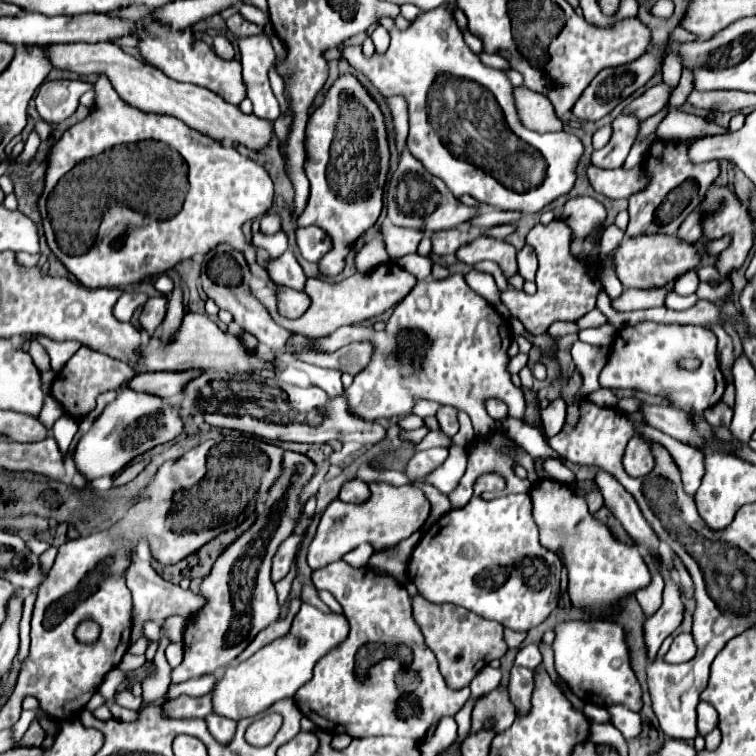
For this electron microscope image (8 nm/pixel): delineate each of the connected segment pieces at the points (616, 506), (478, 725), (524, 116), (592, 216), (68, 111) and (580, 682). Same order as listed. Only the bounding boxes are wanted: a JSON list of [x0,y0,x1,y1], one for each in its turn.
[[596,471,658,553],[468,685,516,735],[514,87,562,131],[558,195,606,251],[36,81,92,123],[554,621,642,711]]

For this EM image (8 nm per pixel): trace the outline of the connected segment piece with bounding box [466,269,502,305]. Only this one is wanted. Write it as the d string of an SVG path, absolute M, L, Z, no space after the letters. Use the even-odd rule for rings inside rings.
M472 269L470 273L466 273L466 283L468 283L478 295L482 295L488 303L492 303L492 305L502 303L500 297L496 297L496 293L500 293L500 287L496 285L496 281L494 281L494 277L492 277L490 273L482 273L482 271Z

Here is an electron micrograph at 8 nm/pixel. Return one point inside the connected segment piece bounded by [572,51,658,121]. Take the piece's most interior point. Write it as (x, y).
(611, 86)

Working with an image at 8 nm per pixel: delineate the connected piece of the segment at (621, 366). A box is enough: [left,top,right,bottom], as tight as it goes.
[600,321,726,411]

